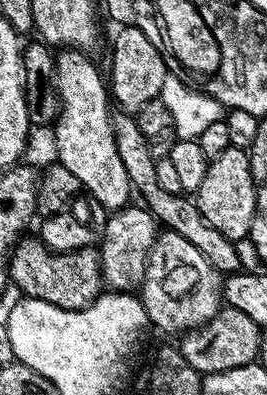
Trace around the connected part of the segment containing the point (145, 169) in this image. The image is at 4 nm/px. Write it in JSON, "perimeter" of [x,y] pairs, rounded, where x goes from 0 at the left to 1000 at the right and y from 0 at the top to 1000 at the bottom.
{"perimeter":[[[438,281],[419,289],[419,299],[431,377],[446,382],[446,403],[476,430],[487,471],[506,481],[509,496],[517,489],[532,499],[524,506],[539,527],[554,529],[629,587],[663,590],[685,605],[700,605],[700,615],[719,615],[757,641],[760,656],[775,656],[775,666],[790,666],[790,676],[813,684],[816,694],[854,696],[891,689],[906,678],[903,651],[888,643],[891,623],[858,610],[850,595],[805,585],[805,575],[790,575],[775,554],[760,554],[734,506],[678,489],[622,484],[596,466],[596,451],[581,446],[592,400],[573,397],[577,370],[558,365],[536,332],[521,332],[509,294],[494,286]]]}

